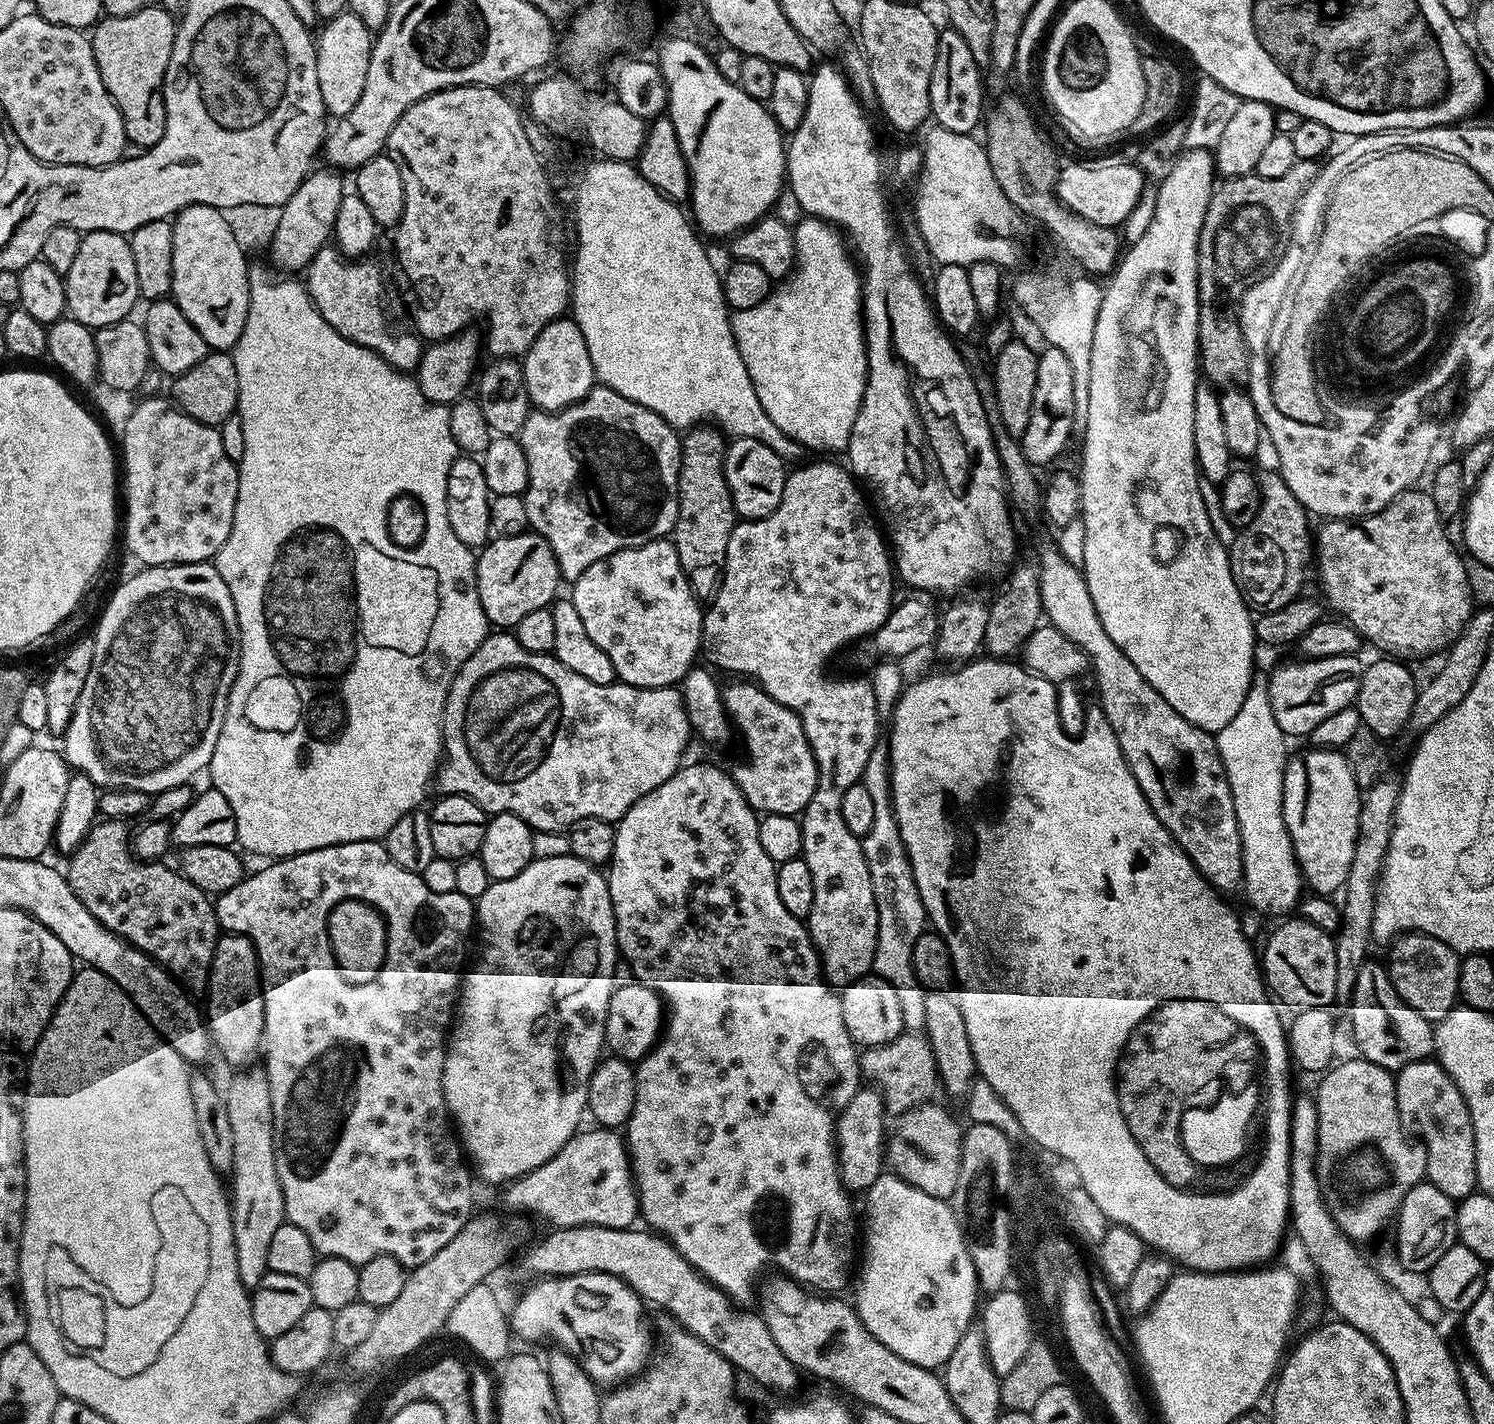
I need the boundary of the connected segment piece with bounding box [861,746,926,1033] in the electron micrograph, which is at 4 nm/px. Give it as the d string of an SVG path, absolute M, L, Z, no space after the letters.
M878 746L871 752L866 770L861 776L861 783L866 786L870 798L874 800L874 822L862 838L866 866L870 866L874 902L878 906L878 938L876 953L872 959L872 972L890 986L894 986L894 994L898 994L898 1006L902 1006L902 1022L905 1029L923 1033L926 1022L926 990L914 974L912 947L926 931L926 913L898 830L898 822L892 813L891 768L885 747Z

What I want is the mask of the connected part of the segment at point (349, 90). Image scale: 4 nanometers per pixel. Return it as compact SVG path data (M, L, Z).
M347 10L338 13L323 27L320 36L318 32L315 37L318 90L322 90L325 113L329 117L339 118L350 114L350 110L354 110L354 106L358 106L358 98L362 98L362 90L366 86L366 70L370 70L370 54L374 43L374 32L373 29L366 26L366 22L362 22L362 18L358 18L354 13Z

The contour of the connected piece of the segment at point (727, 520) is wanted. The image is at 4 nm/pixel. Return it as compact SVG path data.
M715 426L689 428L680 442L680 482L676 489L678 518L670 539L678 550L678 562L682 562L684 573L691 579L693 589L699 590L699 599L704 602L711 601L714 595L714 577L724 567L726 546L730 546L730 534L738 522L724 473L725 451L725 433Z

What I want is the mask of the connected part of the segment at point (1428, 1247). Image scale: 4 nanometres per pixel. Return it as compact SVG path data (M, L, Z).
M1427 1182L1415 1184L1402 1198L1400 1209L1394 1217L1394 1225L1396 1224L1396 1256L1406 1271L1427 1274L1430 1266L1434 1266L1434 1262L1438 1262L1438 1258L1442 1258L1442 1254L1446 1254L1446 1250L1450 1250L1450 1246L1457 1243L1456 1205L1457 1201L1442 1194L1438 1186Z

